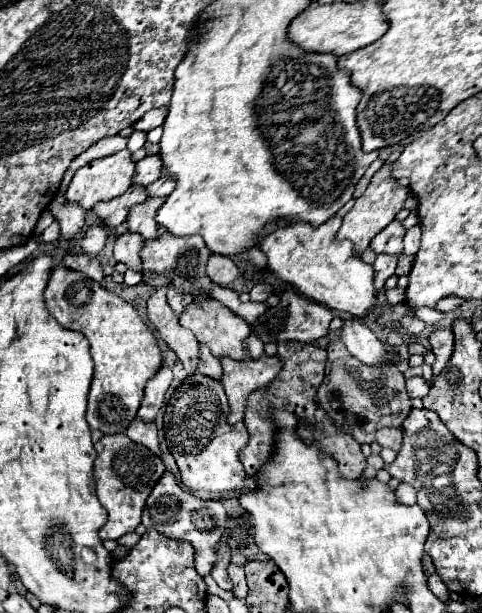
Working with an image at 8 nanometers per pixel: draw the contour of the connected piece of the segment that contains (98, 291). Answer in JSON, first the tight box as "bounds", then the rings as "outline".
{"bounds":[45,265,163,435],"outline":[[[65,265],[53,269],[45,289],[45,305],[61,327],[81,331],[89,341],[91,359],[95,363],[87,411],[89,427],[105,435],[125,433],[141,405],[145,381],[161,369],[163,353],[155,335],[141,321],[131,303]]]}

